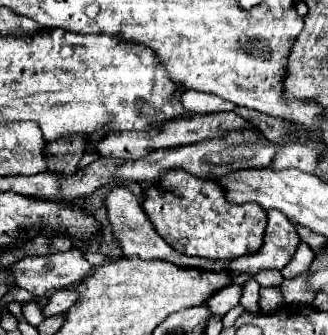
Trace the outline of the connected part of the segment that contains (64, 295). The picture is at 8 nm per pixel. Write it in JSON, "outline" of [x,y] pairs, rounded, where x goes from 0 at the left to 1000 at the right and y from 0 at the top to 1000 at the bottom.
{"outline":[[[198,860],[198,866],[174,866],[149,896],[143,907],[131,913],[131,943],[149,949],[149,943],[168,943],[168,937],[192,937],[198,925],[210,925],[229,896],[235,896],[235,872],[223,860]]]}

